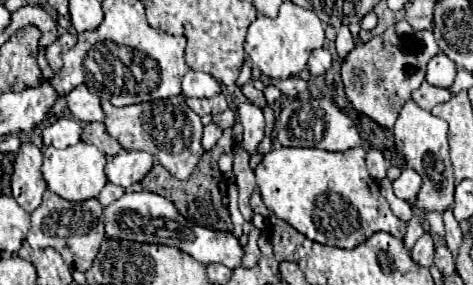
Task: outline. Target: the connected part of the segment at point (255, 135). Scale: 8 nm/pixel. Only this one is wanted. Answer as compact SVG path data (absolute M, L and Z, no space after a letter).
M242 101L238 103L238 115L240 115L240 123L244 125L244 139L242 139L242 149L248 151L248 155L258 153L258 145L264 139L264 115L262 109Z

